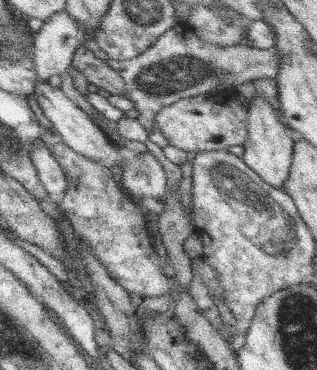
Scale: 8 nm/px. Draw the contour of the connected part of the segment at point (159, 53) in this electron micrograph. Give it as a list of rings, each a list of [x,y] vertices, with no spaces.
[[[174,25],[146,52],[129,60],[109,58],[105,63],[123,78],[127,97],[139,112],[138,122],[151,132],[156,126],[156,114],[164,106],[170,106],[177,100],[214,92],[215,86],[220,83],[223,84],[224,90],[233,92],[243,82],[274,79],[279,71],[280,52],[274,47],[258,50],[244,43],[218,49],[208,43],[202,43],[192,32],[184,32],[180,26]]]

